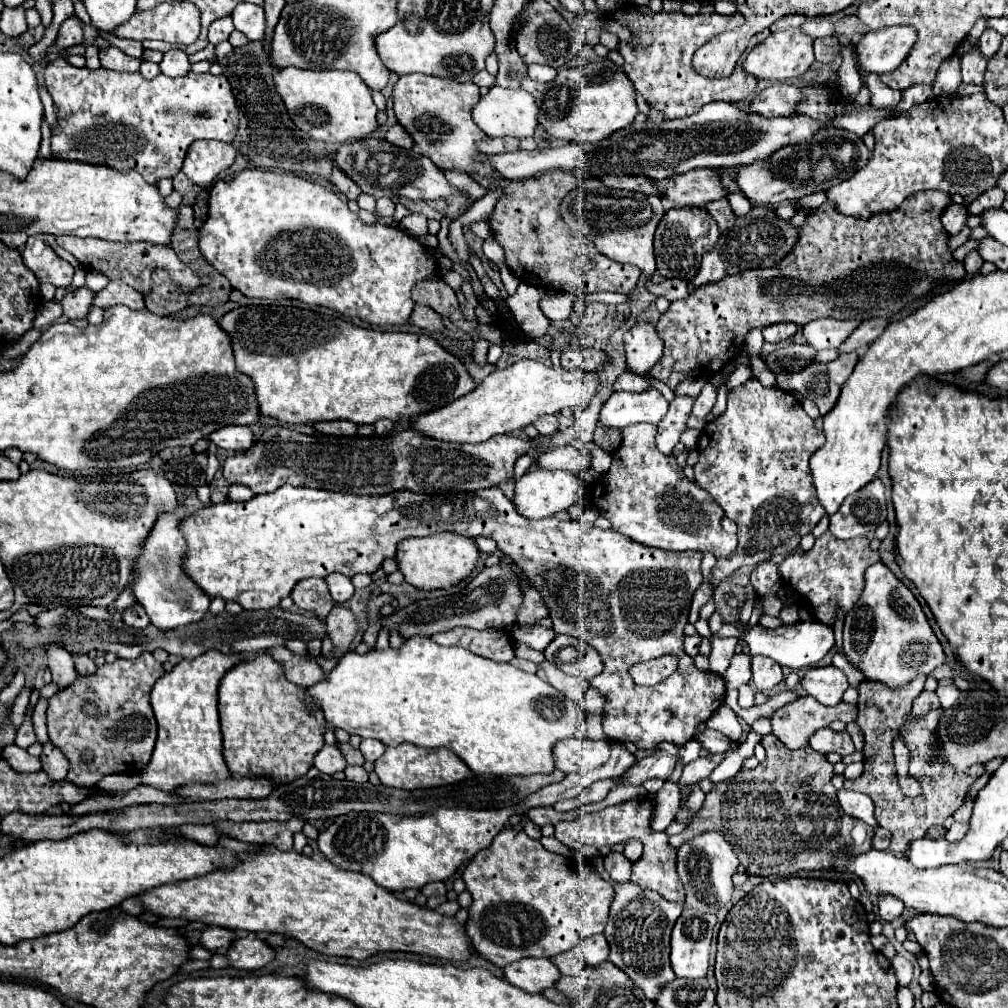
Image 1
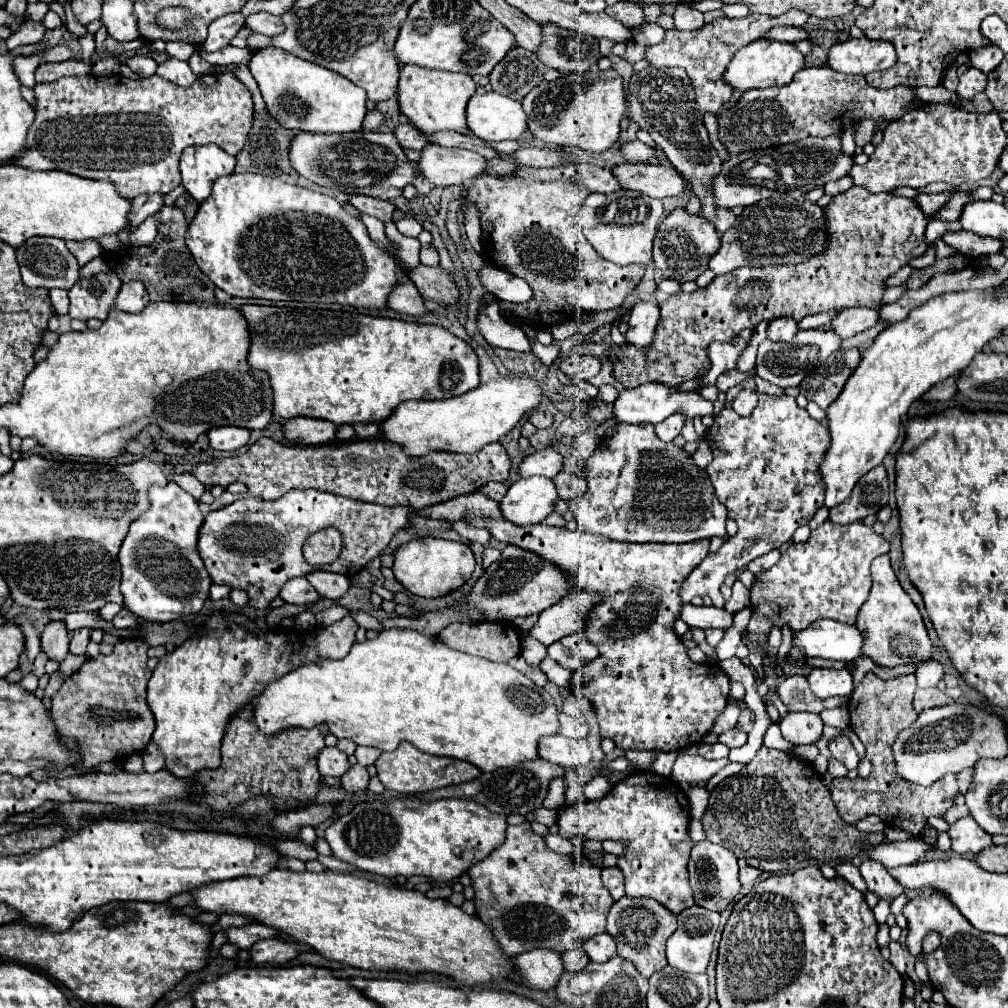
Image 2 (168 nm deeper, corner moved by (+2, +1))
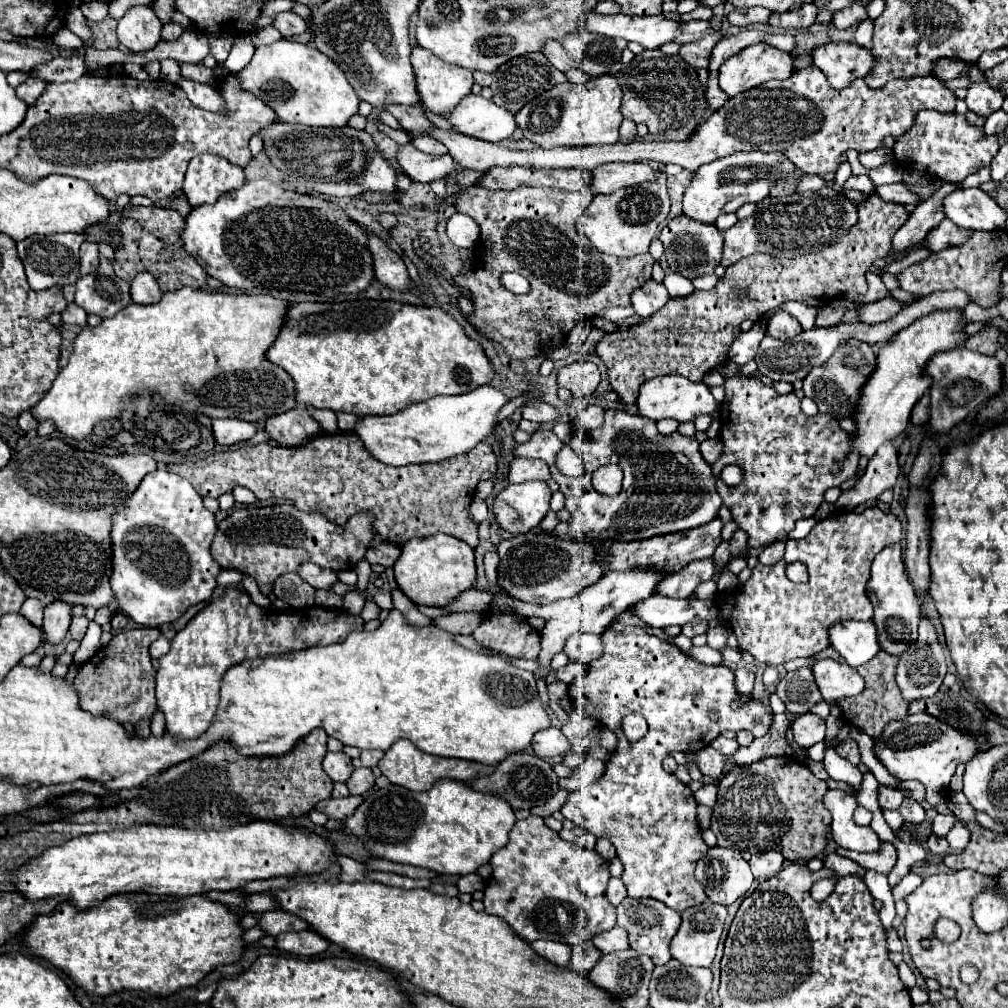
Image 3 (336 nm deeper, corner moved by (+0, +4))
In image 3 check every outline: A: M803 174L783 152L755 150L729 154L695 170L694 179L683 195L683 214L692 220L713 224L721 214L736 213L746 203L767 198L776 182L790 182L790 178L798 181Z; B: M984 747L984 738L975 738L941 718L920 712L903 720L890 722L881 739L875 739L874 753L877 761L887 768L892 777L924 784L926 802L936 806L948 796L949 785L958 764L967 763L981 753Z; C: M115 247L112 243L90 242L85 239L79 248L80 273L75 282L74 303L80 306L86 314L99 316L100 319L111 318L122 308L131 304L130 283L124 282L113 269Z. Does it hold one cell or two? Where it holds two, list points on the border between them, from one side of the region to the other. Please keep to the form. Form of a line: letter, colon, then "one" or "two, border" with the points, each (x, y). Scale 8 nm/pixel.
A: one
B: one
C: two, border (98, 244), (98, 265), (89, 273), (81, 275)

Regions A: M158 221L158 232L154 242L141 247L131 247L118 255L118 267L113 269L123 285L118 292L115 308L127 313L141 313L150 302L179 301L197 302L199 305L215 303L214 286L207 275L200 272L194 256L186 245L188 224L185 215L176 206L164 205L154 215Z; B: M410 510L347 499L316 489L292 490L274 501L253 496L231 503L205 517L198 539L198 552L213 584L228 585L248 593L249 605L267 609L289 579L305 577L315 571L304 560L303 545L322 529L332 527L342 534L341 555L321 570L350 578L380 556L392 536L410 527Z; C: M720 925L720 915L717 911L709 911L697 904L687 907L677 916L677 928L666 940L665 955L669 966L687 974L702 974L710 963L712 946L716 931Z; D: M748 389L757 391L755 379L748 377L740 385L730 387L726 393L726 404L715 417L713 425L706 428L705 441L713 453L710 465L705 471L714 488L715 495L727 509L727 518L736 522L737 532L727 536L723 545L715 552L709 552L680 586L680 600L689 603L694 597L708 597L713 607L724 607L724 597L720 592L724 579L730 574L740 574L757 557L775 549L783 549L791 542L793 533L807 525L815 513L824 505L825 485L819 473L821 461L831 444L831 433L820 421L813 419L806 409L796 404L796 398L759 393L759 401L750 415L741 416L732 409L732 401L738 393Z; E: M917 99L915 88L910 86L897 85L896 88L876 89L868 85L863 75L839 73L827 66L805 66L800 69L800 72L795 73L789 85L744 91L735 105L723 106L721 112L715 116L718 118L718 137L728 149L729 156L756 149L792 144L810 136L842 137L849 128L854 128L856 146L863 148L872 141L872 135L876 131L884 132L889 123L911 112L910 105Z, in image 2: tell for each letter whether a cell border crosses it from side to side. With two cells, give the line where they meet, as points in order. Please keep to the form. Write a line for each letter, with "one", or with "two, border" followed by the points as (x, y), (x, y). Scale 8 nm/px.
A: two, border (123, 283), (134, 279), (139, 280), (151, 301)
B: one
C: one
D: one
E: one

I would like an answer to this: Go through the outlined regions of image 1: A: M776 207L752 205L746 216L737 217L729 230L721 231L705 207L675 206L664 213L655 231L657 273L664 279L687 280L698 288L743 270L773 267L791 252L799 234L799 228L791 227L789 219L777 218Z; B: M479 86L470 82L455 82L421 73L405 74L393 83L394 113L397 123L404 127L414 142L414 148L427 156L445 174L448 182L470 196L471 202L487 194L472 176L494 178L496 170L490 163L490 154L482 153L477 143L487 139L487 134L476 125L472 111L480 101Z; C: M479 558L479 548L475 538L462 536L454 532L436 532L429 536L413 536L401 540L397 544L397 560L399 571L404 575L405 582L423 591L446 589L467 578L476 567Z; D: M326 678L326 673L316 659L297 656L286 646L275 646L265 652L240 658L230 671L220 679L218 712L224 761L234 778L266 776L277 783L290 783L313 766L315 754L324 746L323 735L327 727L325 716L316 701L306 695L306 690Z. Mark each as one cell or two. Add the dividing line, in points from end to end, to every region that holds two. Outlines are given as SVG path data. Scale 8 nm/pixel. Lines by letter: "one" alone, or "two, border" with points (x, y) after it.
A: two, border (721, 231), (713, 246), (701, 257), (697, 271), (688, 280)
B: two, border (441, 170), (454, 170), (471, 176)
C: one
D: two, border (268, 650), (284, 667), (285, 675), (293, 683), (302, 685), (306, 689)

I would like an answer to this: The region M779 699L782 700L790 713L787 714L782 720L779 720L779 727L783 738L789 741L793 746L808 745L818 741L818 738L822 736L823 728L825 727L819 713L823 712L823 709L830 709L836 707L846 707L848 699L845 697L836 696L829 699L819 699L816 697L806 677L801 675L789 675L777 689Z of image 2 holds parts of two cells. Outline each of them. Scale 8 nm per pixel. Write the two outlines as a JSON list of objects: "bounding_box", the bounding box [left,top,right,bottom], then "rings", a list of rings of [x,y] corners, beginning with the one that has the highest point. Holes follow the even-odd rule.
[{"bounding_box":[777,675,848,714],"rings":[[[789,675],[777,689],[779,699],[782,700],[790,712],[810,712],[819,714],[823,709],[846,707],[848,699],[836,696],[829,699],[816,697],[806,677]]]},{"bounding_box":[779,712,825,746],"rings":[[[790,712],[779,720],[779,725],[783,738],[793,746],[818,741],[825,727],[820,715],[810,712]]]}]

